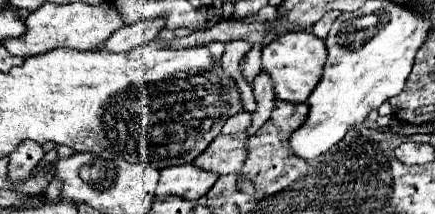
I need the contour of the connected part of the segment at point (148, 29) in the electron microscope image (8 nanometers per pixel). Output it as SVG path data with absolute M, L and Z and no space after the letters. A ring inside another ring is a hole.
M156 17L156 19L140 19L134 25L124 25L122 29L118 29L106 43L104 49L114 51L114 53L126 53L134 47L140 47L144 43L150 43L158 37L160 29L166 27L166 19L164 17Z

